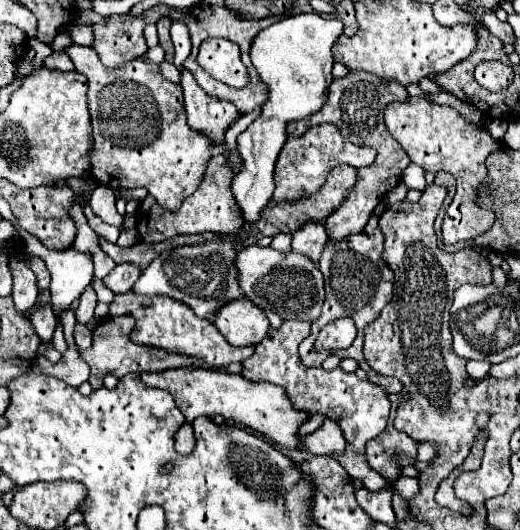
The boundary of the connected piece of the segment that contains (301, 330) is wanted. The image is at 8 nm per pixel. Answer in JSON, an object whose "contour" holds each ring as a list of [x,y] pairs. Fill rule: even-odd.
{"contour":[[[284,321],[280,329],[270,329],[268,335],[256,347],[254,355],[242,363],[244,365],[242,375],[250,381],[268,381],[280,385],[288,391],[296,407],[308,411],[310,415],[322,413],[324,417],[336,421],[342,427],[344,439],[348,443],[346,453],[336,459],[352,479],[360,479],[364,487],[370,491],[380,491],[392,485],[388,479],[370,469],[370,465],[364,459],[366,441],[380,435],[388,421],[390,401],[386,389],[382,389],[376,383],[362,381],[356,377],[356,373],[346,373],[342,369],[324,371],[322,367],[304,367],[298,355],[298,343],[302,343],[302,339],[306,339],[308,333],[310,333],[308,321]]]}

